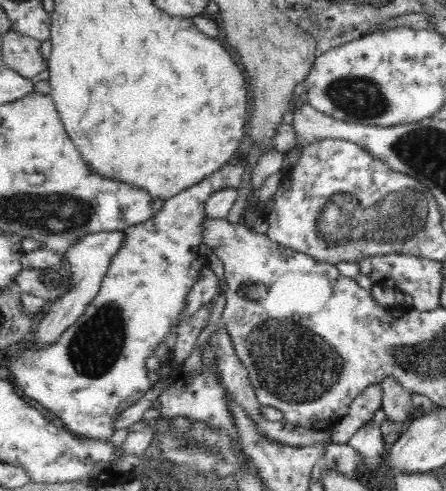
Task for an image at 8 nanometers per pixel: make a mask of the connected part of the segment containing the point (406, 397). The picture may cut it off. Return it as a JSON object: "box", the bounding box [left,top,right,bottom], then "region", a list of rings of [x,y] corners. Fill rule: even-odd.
{"box":[380,376,414,425],"region":[[[386,376],[380,384],[383,389],[381,407],[386,414],[386,419],[401,421],[407,425],[414,419],[409,413],[412,407],[411,392],[404,389],[394,376]]]}

